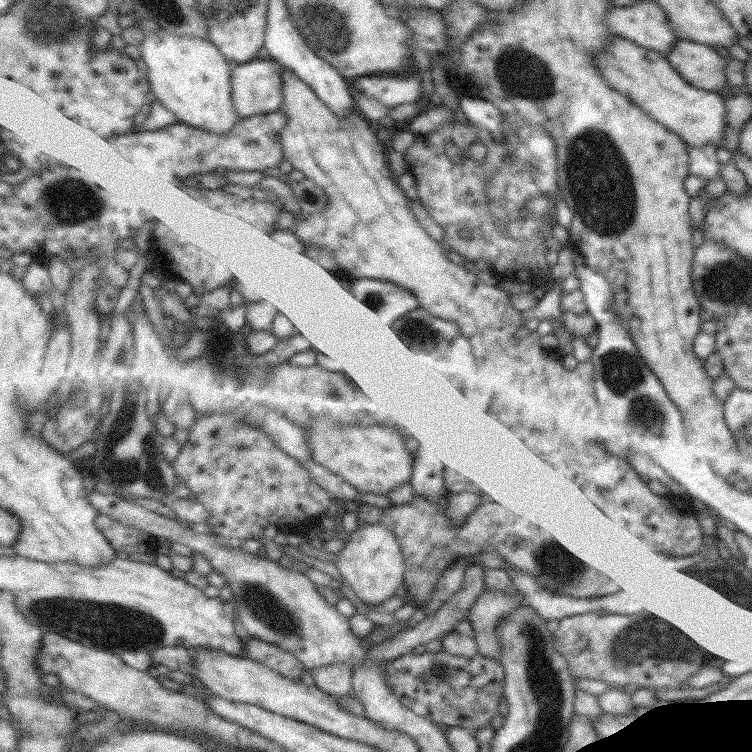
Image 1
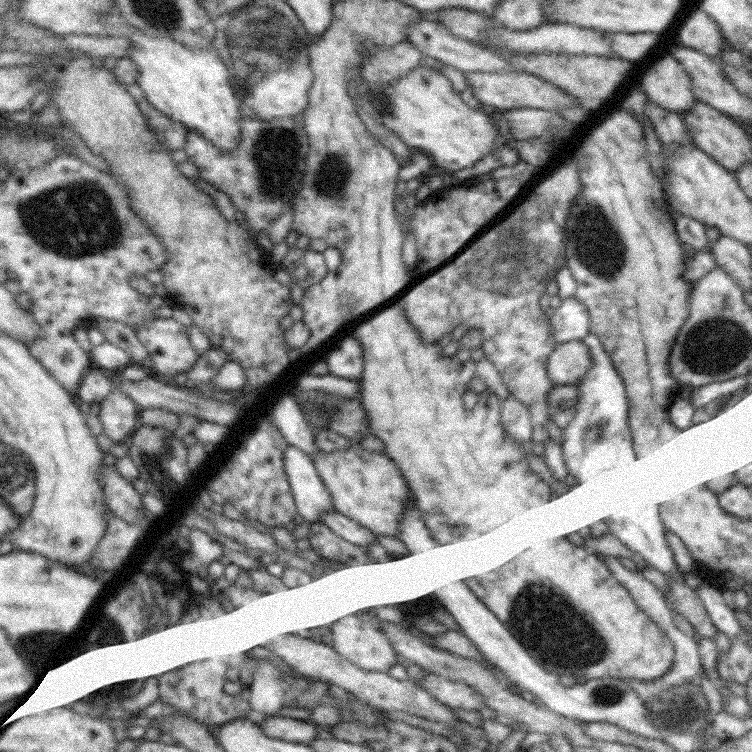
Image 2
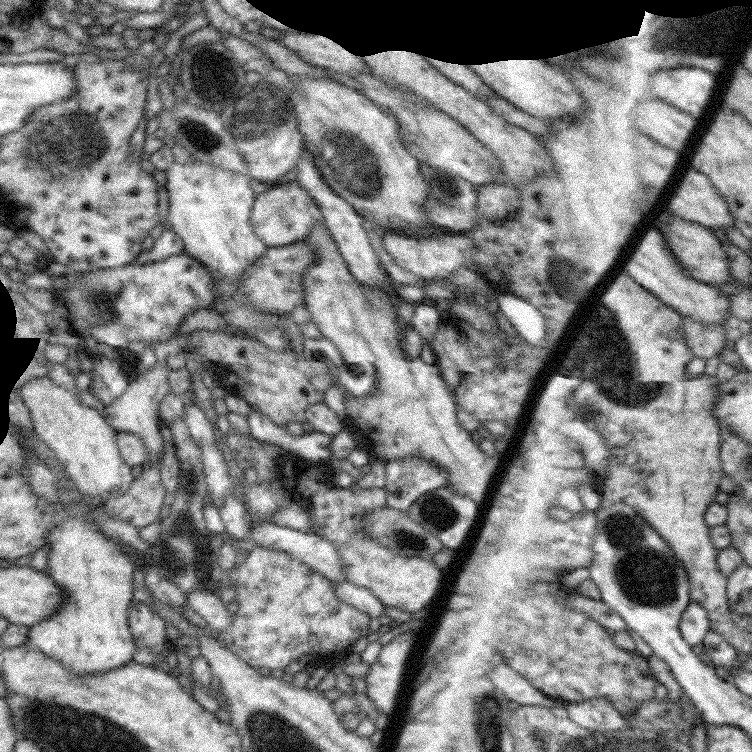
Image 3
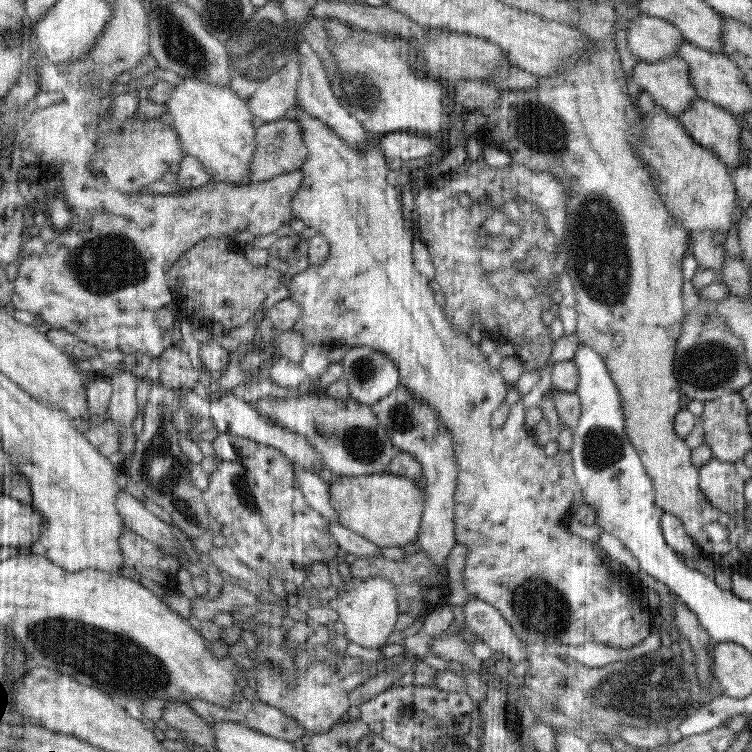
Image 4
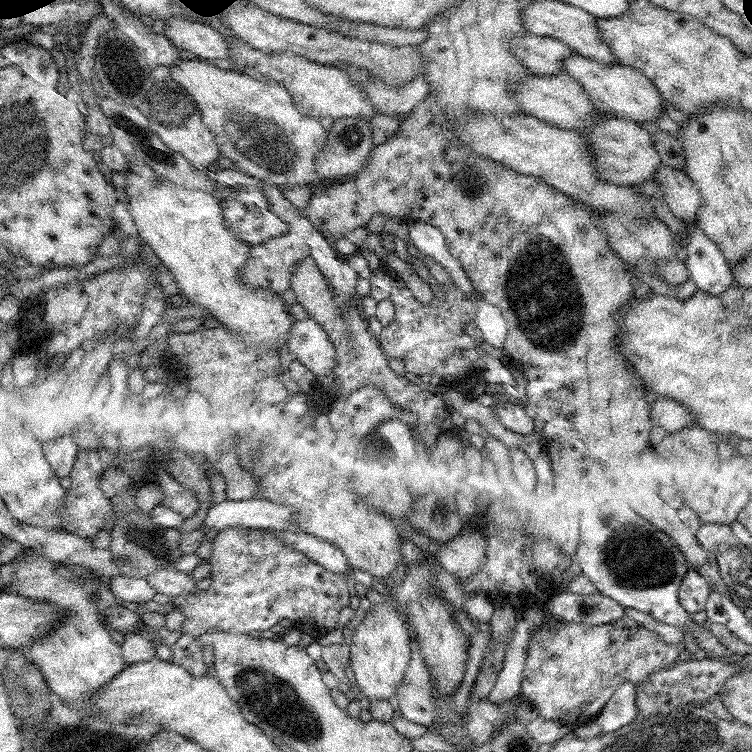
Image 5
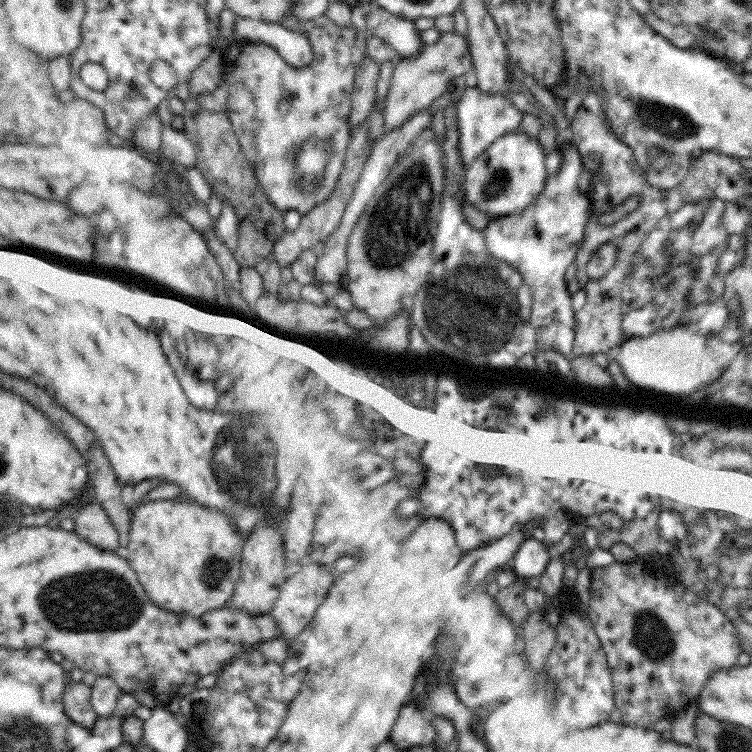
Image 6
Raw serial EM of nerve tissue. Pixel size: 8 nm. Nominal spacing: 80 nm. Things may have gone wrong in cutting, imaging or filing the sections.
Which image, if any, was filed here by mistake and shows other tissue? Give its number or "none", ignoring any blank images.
6

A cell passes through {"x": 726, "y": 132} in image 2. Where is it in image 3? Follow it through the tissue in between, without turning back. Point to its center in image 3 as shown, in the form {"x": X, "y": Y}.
{"x": 699, "y": 253}

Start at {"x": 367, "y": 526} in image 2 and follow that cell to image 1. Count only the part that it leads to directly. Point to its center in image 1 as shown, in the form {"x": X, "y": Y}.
{"x": 371, "y": 460}

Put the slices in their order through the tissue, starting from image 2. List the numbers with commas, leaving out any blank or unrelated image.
2, 4, 1, 3, 5

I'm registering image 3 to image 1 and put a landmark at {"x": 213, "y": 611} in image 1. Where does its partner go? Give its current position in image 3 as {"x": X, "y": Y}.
{"x": 215, "y": 740}

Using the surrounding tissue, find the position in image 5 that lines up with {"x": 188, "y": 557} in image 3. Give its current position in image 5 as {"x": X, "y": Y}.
{"x": 143, "y": 550}

